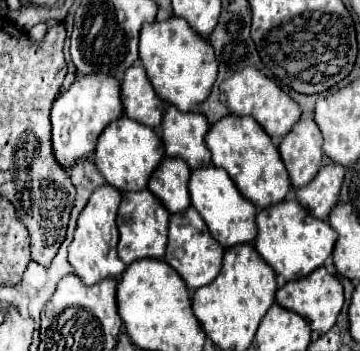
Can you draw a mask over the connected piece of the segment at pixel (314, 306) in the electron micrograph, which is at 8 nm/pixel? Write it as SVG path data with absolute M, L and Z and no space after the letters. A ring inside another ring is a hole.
M320 267L318 271L310 273L306 279L290 281L284 287L280 287L276 291L276 303L288 311L302 315L312 331L328 333L334 327L336 317L344 305L344 289L342 289L342 283L332 273L328 273L324 267Z

